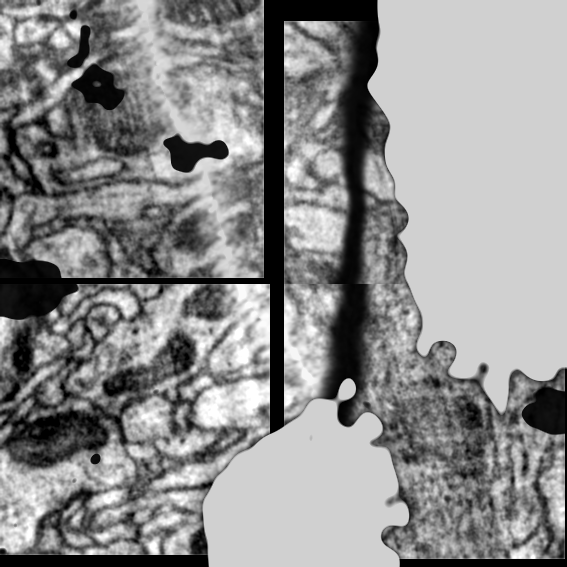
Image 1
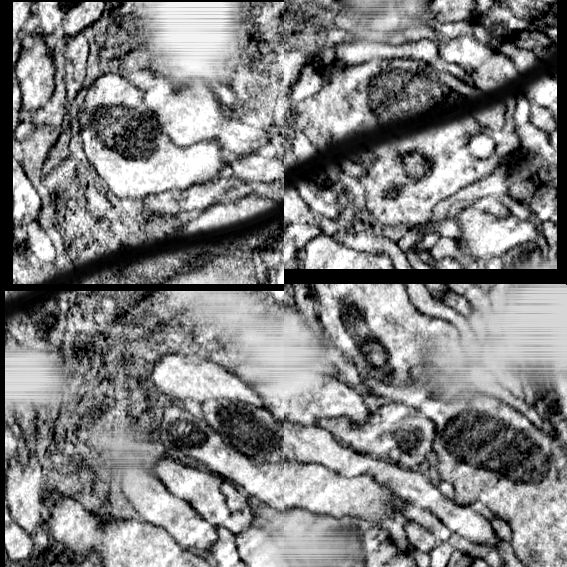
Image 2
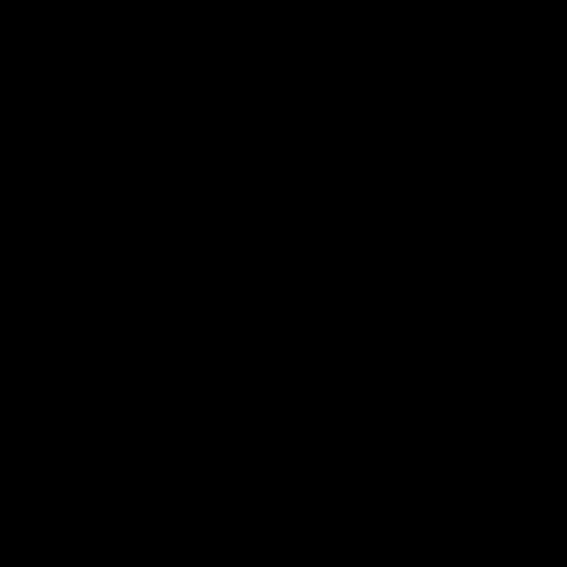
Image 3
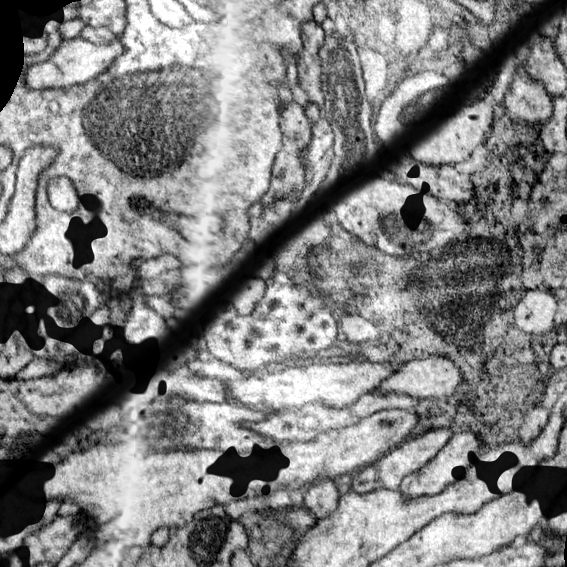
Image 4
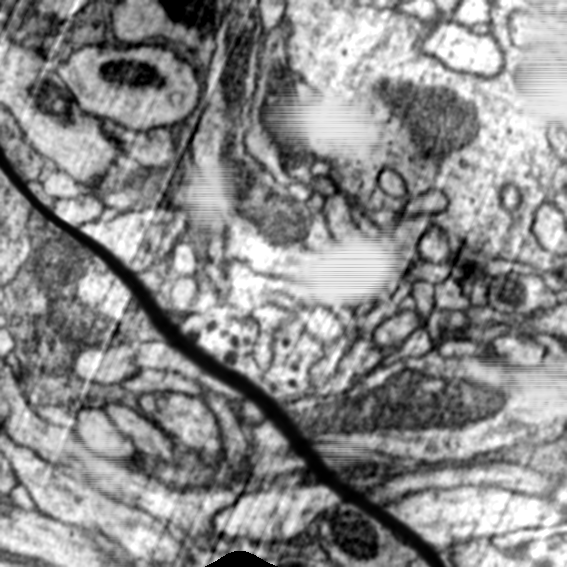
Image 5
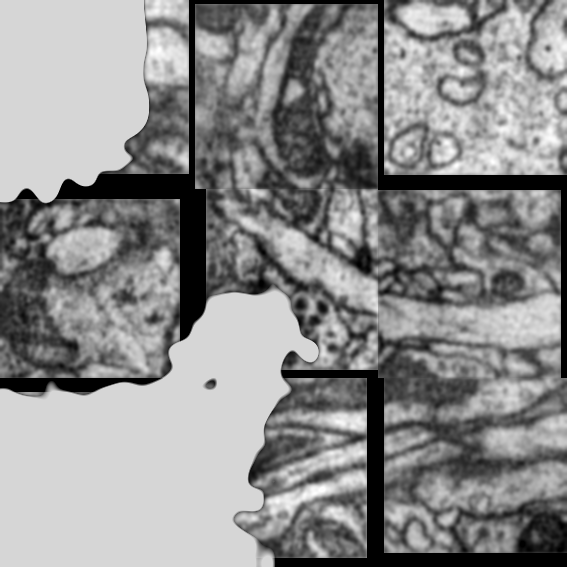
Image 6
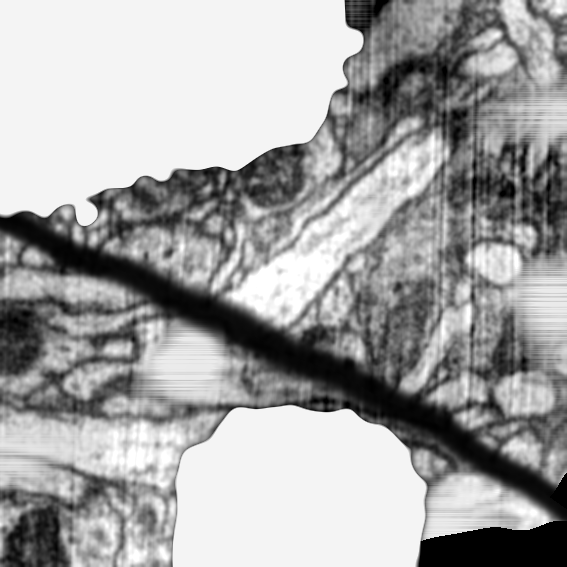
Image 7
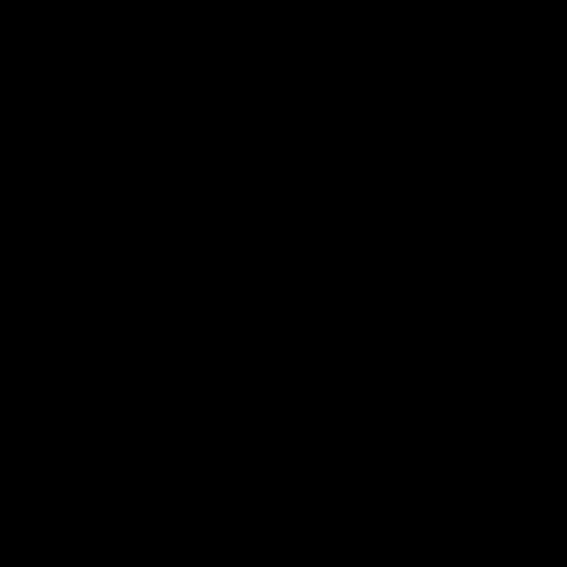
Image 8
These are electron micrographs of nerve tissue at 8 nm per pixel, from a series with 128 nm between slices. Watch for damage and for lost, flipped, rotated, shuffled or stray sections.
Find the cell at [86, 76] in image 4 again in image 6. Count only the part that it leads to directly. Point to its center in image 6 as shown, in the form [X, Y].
[423, 19]

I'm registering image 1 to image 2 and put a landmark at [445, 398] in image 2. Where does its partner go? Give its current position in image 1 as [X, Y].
[117, 392]

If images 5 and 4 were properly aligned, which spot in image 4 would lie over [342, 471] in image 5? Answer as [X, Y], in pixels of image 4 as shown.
[184, 438]

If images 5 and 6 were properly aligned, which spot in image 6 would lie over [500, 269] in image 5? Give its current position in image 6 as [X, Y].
[500, 263]

